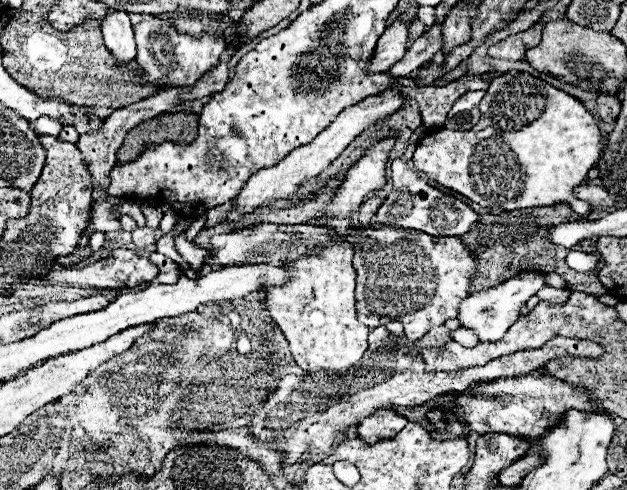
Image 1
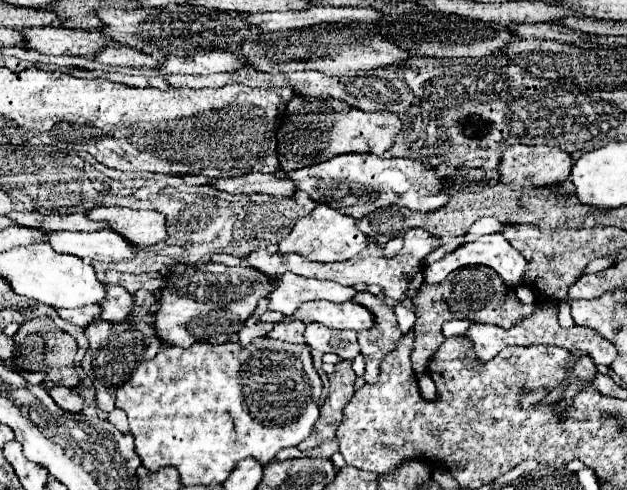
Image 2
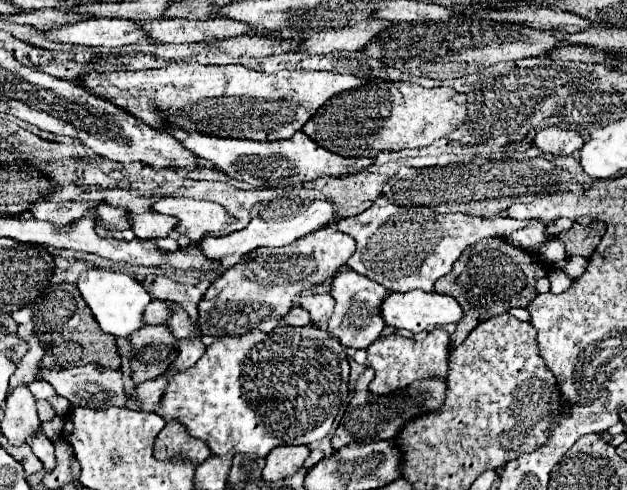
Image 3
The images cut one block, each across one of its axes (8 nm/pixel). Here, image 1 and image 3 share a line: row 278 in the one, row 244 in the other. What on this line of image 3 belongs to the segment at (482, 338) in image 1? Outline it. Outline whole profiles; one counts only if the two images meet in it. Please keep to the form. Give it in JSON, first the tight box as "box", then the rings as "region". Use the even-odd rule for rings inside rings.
{"box":[508,220,546,254],"region":[[[540,220],[540,228],[524,228],[524,230],[518,230],[518,232],[512,233],[512,236],[508,238],[508,244],[514,244],[516,248],[522,248],[526,252],[538,254],[538,250],[546,242],[544,228],[546,228],[546,222]]]}

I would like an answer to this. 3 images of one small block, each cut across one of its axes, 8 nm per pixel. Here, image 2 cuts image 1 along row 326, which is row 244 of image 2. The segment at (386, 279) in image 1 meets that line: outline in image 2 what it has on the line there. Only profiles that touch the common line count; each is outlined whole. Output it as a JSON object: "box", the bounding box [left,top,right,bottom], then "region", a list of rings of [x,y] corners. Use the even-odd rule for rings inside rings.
{"box":[248,230,440,302],"region":[[[408,230],[404,236],[404,246],[400,250],[400,254],[396,258],[384,258],[382,256],[382,248],[378,248],[378,244],[374,240],[370,240],[368,248],[364,252],[360,252],[358,256],[354,256],[344,262],[336,263],[320,263],[304,260],[298,254],[270,254],[268,250],[256,250],[254,254],[248,256],[248,266],[256,268],[258,272],[266,274],[266,276],[276,276],[282,274],[286,270],[294,272],[294,274],[302,274],[302,276],[314,276],[320,280],[334,280],[342,286],[354,286],[354,284],[364,284],[364,286],[372,286],[378,284],[384,288],[382,296],[388,296],[396,302],[408,302],[418,294],[418,288],[424,282],[424,256],[428,252],[432,252],[436,248],[440,240],[428,236],[428,232],[424,230]]]}

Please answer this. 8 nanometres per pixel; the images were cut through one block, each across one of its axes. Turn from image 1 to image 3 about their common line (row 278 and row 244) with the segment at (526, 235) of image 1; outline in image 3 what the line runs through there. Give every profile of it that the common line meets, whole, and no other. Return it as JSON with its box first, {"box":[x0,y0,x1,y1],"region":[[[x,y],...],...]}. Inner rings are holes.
{"box":[436,222,606,350],"region":[[[574,222],[570,230],[558,234],[558,240],[564,242],[568,256],[580,254],[584,258],[590,258],[592,252],[598,248],[604,232],[606,232],[606,226],[602,222],[592,222],[588,226]],[[486,238],[466,248],[466,252],[462,252],[462,256],[454,262],[452,272],[438,278],[436,282],[436,292],[452,296],[464,310],[462,320],[456,324],[456,330],[450,336],[450,350],[462,344],[462,340],[482,320],[490,320],[498,314],[506,314],[508,308],[512,306],[526,308],[536,298],[534,284],[542,276],[548,276],[548,270],[538,260],[538,256],[528,254],[520,248],[514,248],[502,238]]]}

